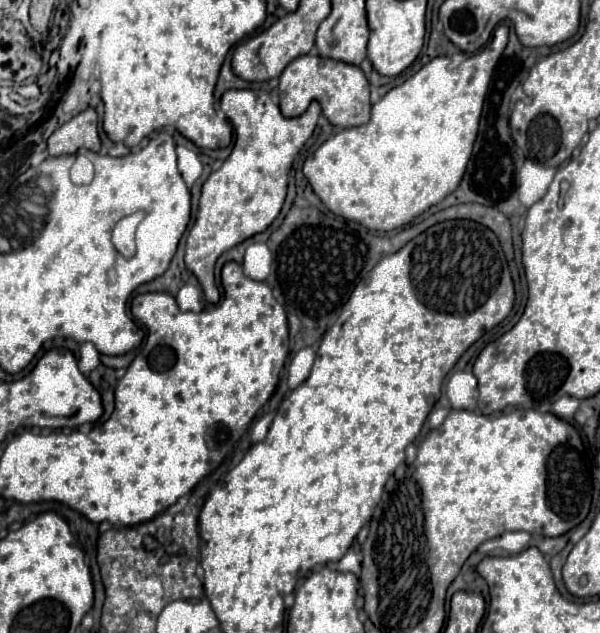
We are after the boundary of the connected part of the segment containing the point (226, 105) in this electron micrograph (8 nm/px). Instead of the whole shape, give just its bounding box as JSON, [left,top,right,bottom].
[186,89,320,303]

